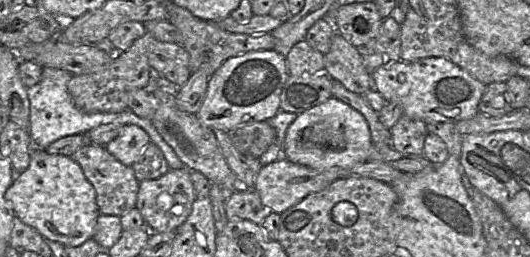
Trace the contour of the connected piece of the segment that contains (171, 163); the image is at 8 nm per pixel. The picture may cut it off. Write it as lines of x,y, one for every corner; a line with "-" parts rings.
43,67
40,81
27,88
28,99
30,102
30,129
29,134
32,141
40,148
47,148
56,140
70,135
86,134
88,131
102,124
133,124
146,131
150,140
155,143
163,152
168,163
169,169
182,169
184,164
178,158
174,150
158,133
152,122
148,119
137,116
129,108
120,113
83,113
74,104
72,96
68,91
68,83
73,74
70,72
53,67

